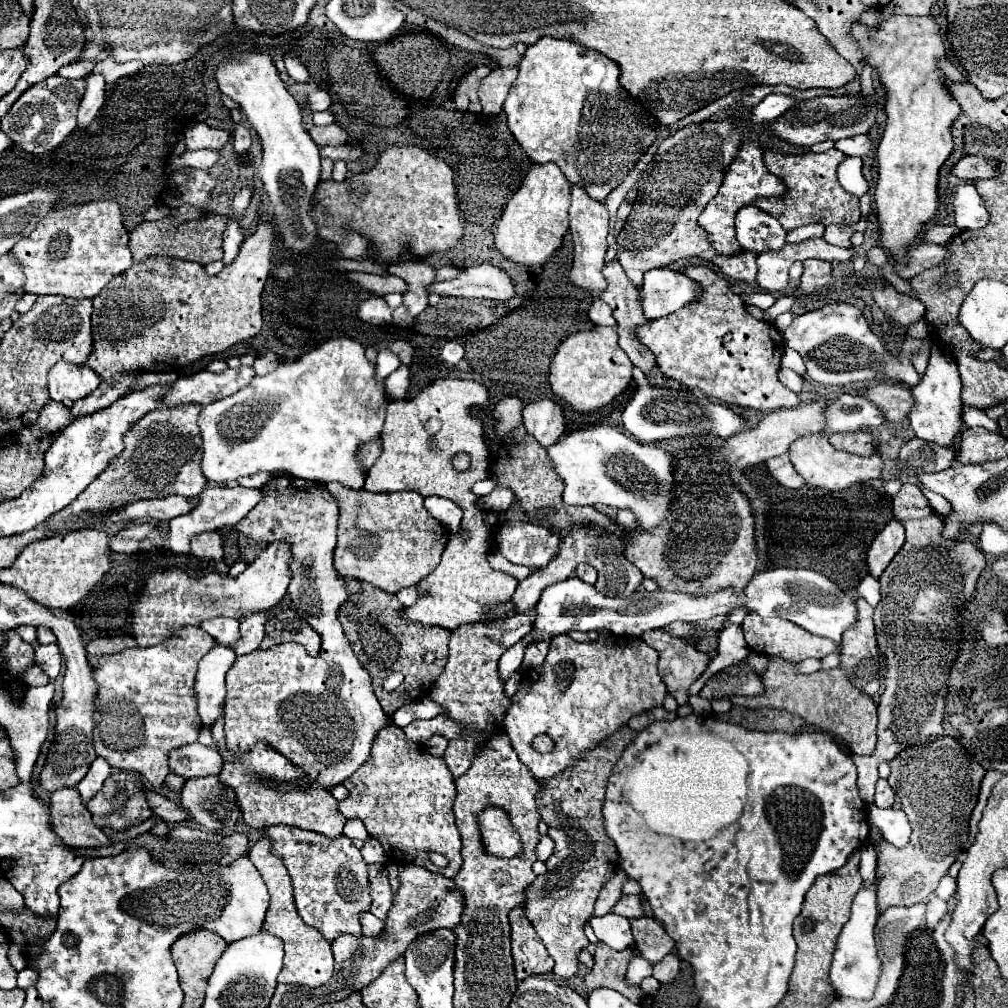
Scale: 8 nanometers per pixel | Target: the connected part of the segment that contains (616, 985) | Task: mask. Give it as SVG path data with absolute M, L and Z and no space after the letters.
M603 945L595 951L595 965L593 969L585 975L585 985L587 991L591 993L593 989L599 987L611 987L623 994L633 1003L640 1003L644 993L637 985L631 985L625 977L629 959L635 955L635 949L625 949L625 951L611 951Z

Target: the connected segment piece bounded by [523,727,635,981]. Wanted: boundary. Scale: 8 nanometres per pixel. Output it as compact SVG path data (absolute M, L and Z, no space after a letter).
M621 727L619 733L603 741L601 747L595 747L591 755L583 755L583 763L577 763L571 771L563 771L563 775L557 775L551 783L541 783L541 793L537 795L537 807L549 825L555 849L547 859L547 873L527 887L523 907L529 923L555 959L553 977L559 981L569 981L577 975L577 951L589 943L583 925L593 917L597 895L617 867L617 849L605 831L601 809L607 779L621 757L621 749L629 745L629 737L633 739L635 733L629 727Z

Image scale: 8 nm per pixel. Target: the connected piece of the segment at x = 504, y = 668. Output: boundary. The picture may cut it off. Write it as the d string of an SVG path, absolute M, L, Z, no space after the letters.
M523 637L519 645L507 649L507 651L501 655L501 659L499 659L499 675L501 675L503 681L507 679L509 673L513 673L513 671L519 669L521 659L523 659L523 653L521 653L521 651L523 651L525 645L527 645L527 637Z

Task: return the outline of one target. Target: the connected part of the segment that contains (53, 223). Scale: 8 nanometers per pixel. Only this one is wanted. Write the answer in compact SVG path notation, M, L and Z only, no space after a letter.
M91 201L73 207L57 207L47 213L35 227L35 231L23 237L15 247L13 253L17 255L23 271L27 275L25 291L37 295L63 295L73 299L93 299L99 291L119 273L127 271L133 265L133 255L129 249L129 233L123 227L121 211L115 201Z

